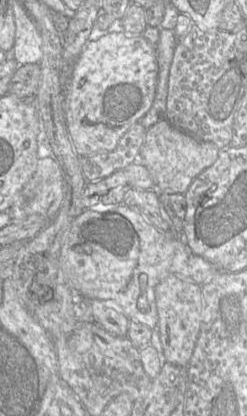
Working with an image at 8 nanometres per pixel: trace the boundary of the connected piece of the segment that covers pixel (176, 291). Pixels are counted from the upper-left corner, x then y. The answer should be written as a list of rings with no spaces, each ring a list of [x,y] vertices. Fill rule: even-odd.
[[[169,275],[155,288],[155,301],[158,313],[160,341],[166,361],[188,368],[193,354],[202,321],[202,286]]]

